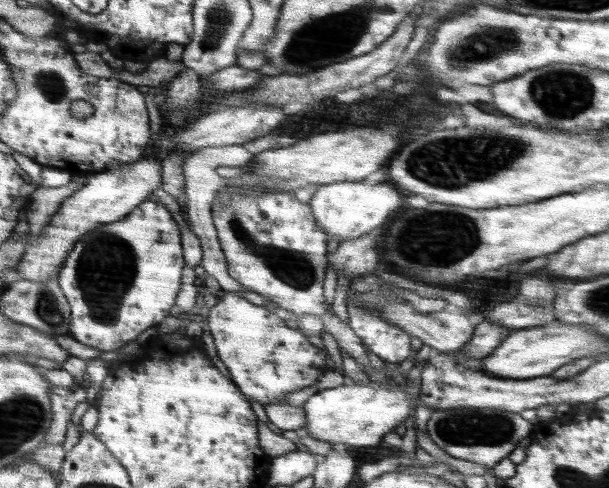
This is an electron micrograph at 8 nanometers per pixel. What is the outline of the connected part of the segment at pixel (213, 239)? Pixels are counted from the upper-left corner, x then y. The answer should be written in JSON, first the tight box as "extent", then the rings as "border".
{"extent":[183,145,268,306],"border":[[[226,145],[220,147],[206,147],[191,154],[183,164],[183,174],[185,177],[184,194],[186,195],[186,215],[188,215],[189,227],[200,238],[200,245],[204,250],[203,259],[200,263],[199,271],[201,275],[212,275],[220,284],[224,292],[242,293],[242,297],[246,297],[248,301],[254,305],[263,306],[268,303],[268,298],[253,292],[252,290],[242,286],[234,276],[230,276],[227,270],[227,260],[222,251],[217,229],[213,223],[212,202],[216,193],[222,189],[222,185],[226,185],[226,179],[220,179],[216,174],[218,167],[240,167],[246,166],[255,155],[244,149],[243,145]]]}

